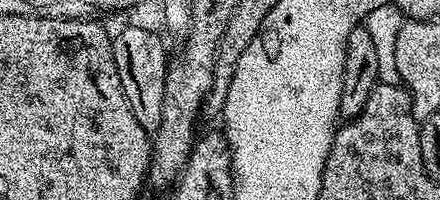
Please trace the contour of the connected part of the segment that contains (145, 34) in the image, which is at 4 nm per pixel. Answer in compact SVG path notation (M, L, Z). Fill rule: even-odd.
M127 26L111 43L113 60L117 64L117 76L121 76L121 88L125 88L125 100L137 116L137 124L148 132L154 132L161 124L161 108L165 104L165 80L169 65L169 53L163 38L147 26Z

